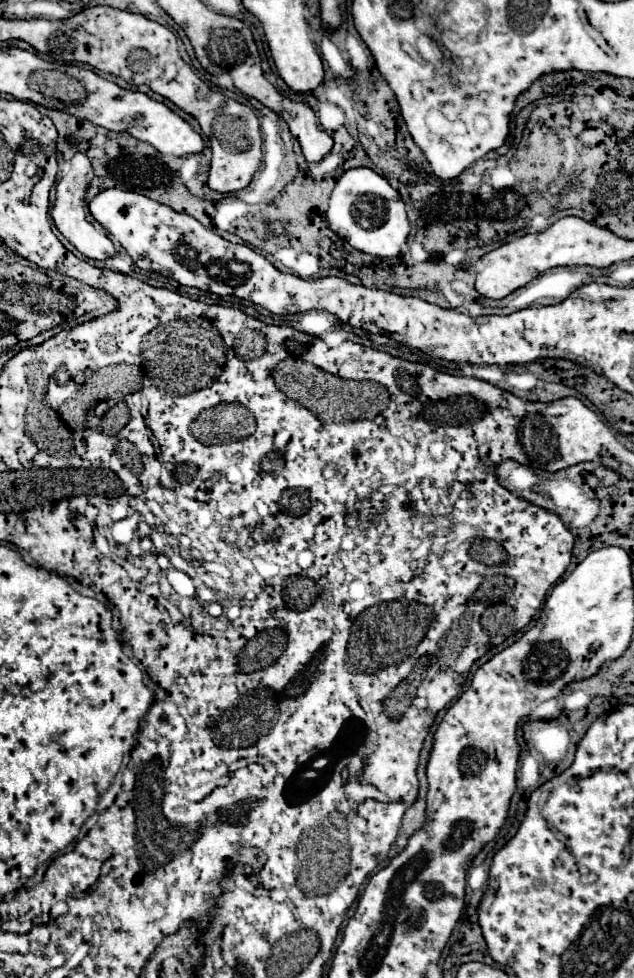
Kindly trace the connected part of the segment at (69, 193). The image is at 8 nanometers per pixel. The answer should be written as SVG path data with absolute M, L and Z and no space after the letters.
M76 153L72 159L70 159L70 171L58 181L56 185L56 201L54 201L54 207L50 211L52 219L54 219L54 225L58 227L58 231L88 259L94 259L94 261L104 261L108 257L114 257L116 255L116 249L112 245L112 241L106 237L106 233L102 231L96 231L96 227L92 223L86 221L86 211L84 211L84 197L86 197L86 189L92 181L94 173L92 173L92 165L90 165L90 159L84 155L84 153Z

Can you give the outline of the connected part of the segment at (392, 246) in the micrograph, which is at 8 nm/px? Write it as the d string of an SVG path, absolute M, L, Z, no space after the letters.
M368 167L348 169L338 179L330 195L326 219L338 237L348 241L354 249L376 257L396 257L410 233L406 207L398 191L392 189L382 175Z

